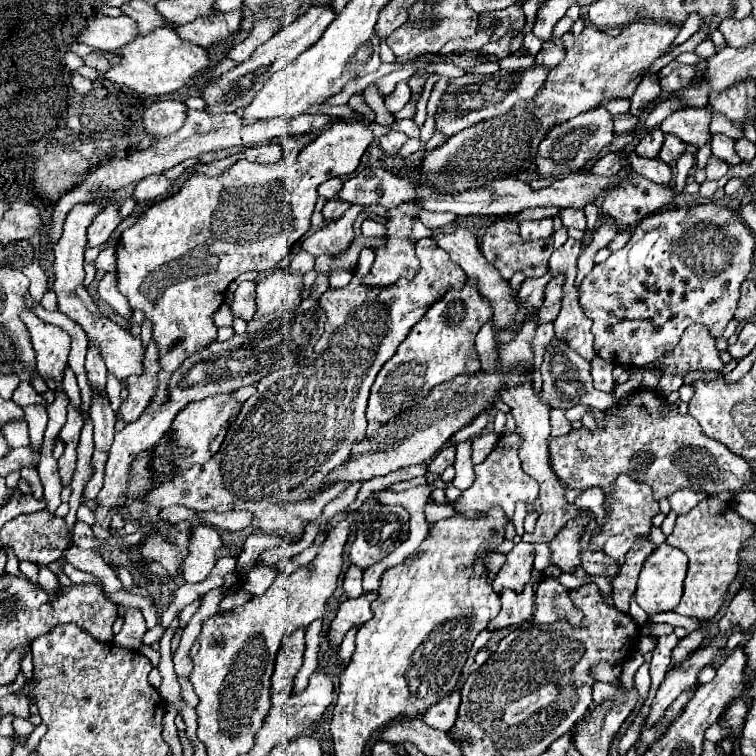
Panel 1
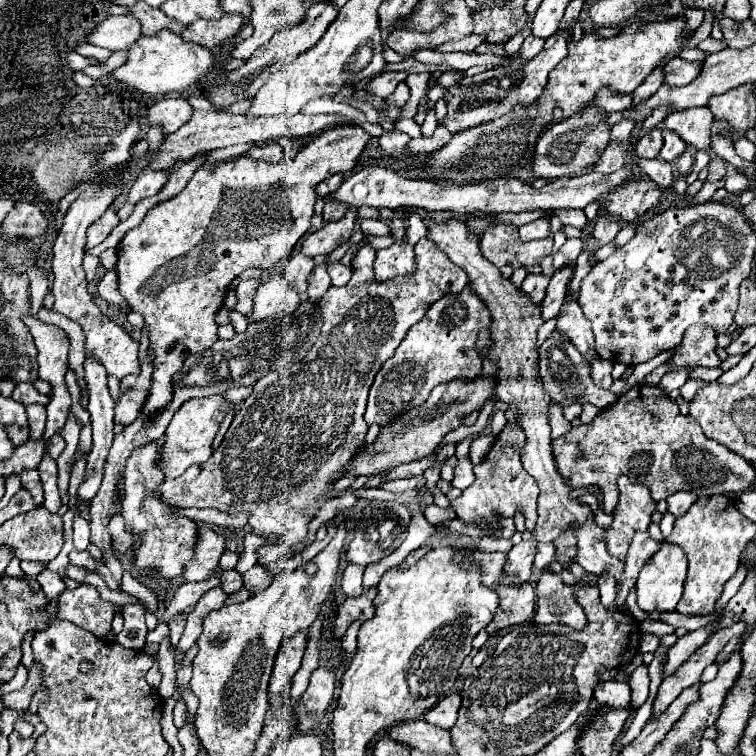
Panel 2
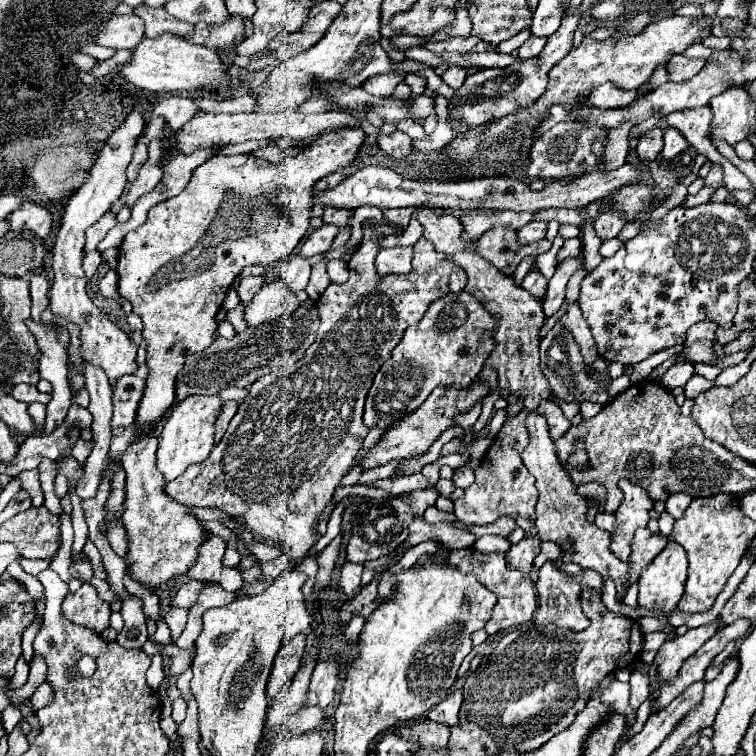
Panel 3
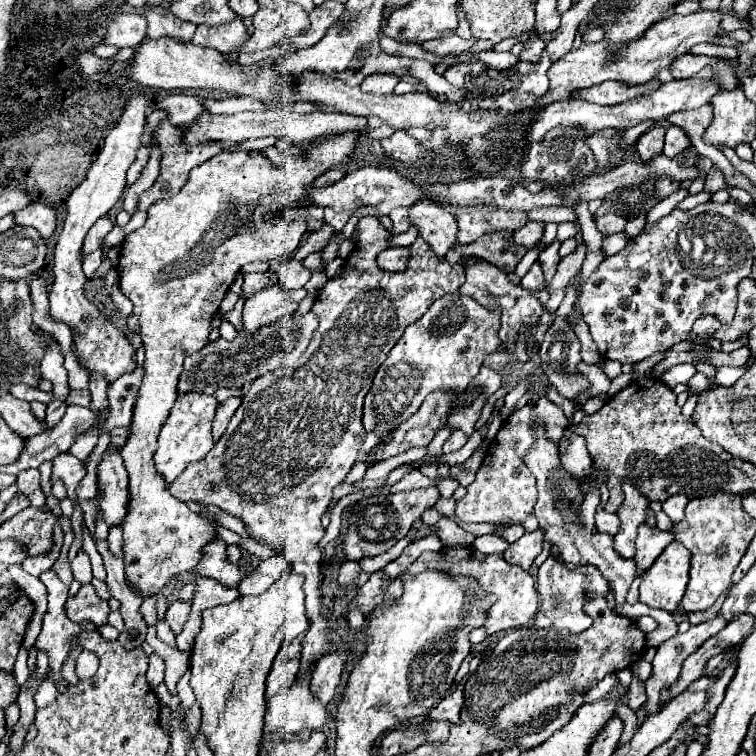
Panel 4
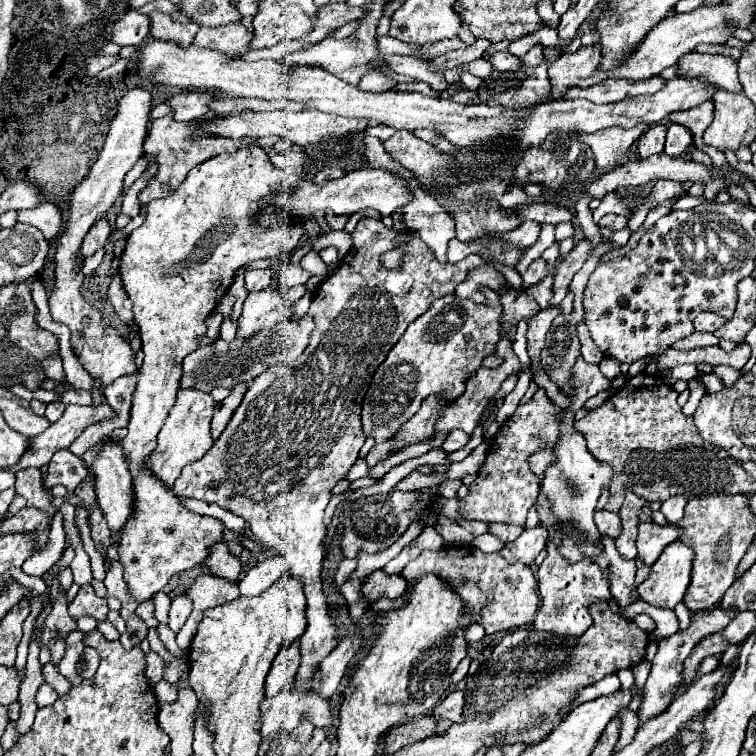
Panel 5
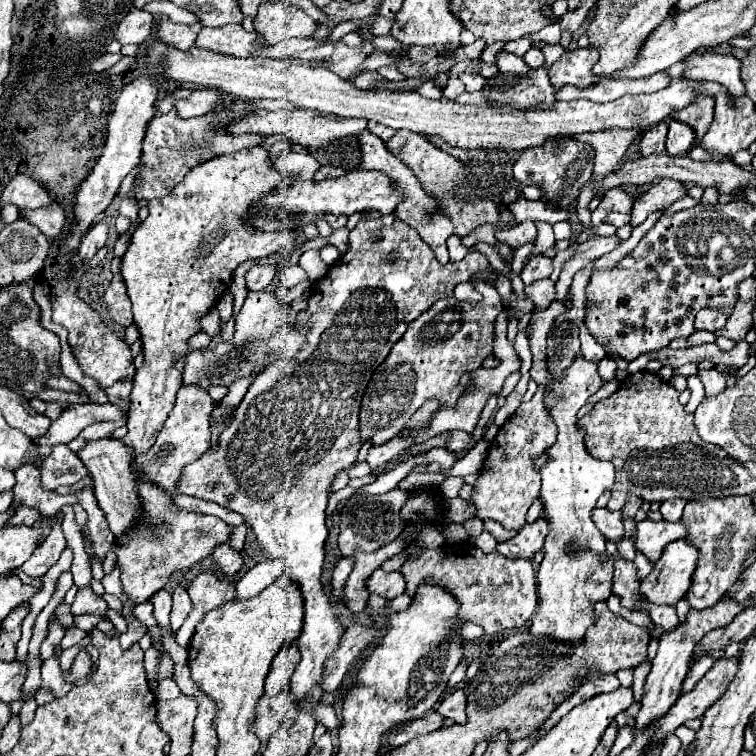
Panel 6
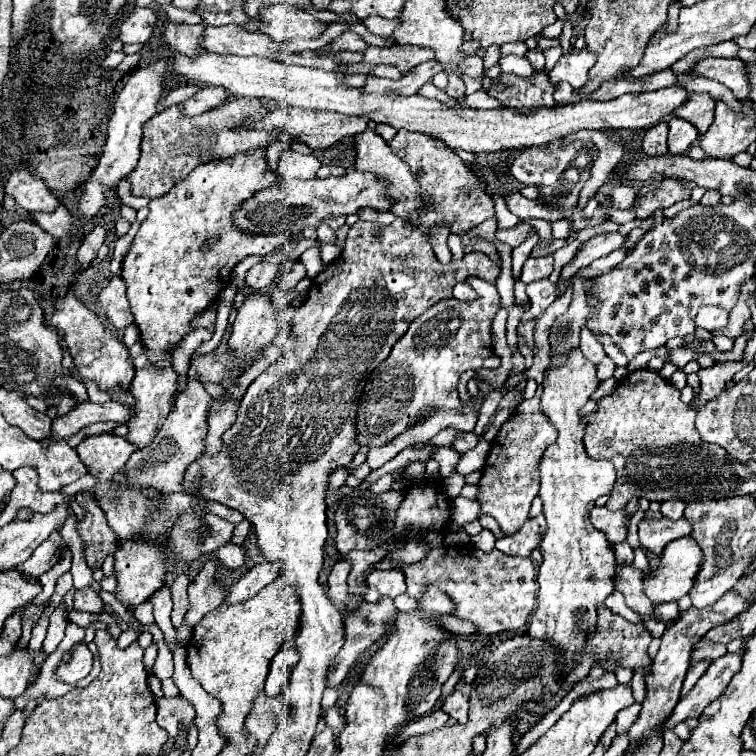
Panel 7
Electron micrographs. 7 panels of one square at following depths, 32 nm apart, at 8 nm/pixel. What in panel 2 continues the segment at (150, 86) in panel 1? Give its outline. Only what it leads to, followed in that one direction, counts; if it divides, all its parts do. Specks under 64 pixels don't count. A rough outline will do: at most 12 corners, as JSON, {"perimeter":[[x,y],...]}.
{"perimeter":[[162,30],[128,48],[116,80],[146,94],[216,84],[212,50]]}

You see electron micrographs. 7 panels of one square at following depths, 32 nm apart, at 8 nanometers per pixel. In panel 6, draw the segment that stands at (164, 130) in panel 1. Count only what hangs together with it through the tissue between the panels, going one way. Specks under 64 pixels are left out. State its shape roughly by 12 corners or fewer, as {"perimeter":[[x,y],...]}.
{"perimeter":[[216,88],[194,90],[178,100],[180,118],[208,114],[220,102]]}

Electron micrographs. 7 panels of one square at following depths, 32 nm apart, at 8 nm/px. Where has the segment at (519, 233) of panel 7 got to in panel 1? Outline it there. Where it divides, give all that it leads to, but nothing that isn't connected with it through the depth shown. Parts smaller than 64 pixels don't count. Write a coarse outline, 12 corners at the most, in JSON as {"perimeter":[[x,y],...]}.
{"perimeter":[[552,218],[520,224],[522,240],[550,238]]}

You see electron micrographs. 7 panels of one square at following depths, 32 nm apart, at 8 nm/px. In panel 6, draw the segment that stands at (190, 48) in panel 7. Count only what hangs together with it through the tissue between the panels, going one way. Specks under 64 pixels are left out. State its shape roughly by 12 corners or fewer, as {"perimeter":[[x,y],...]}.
{"perimeter":[[156,16],[156,34],[190,52],[202,24],[172,24]]}

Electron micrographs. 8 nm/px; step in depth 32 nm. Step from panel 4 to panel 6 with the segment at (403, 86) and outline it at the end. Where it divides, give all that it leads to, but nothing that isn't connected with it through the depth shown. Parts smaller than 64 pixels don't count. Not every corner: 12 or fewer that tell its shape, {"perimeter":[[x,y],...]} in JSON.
{"perimeter":[[426,81],[416,88],[422,96],[444,98],[442,89]]}

